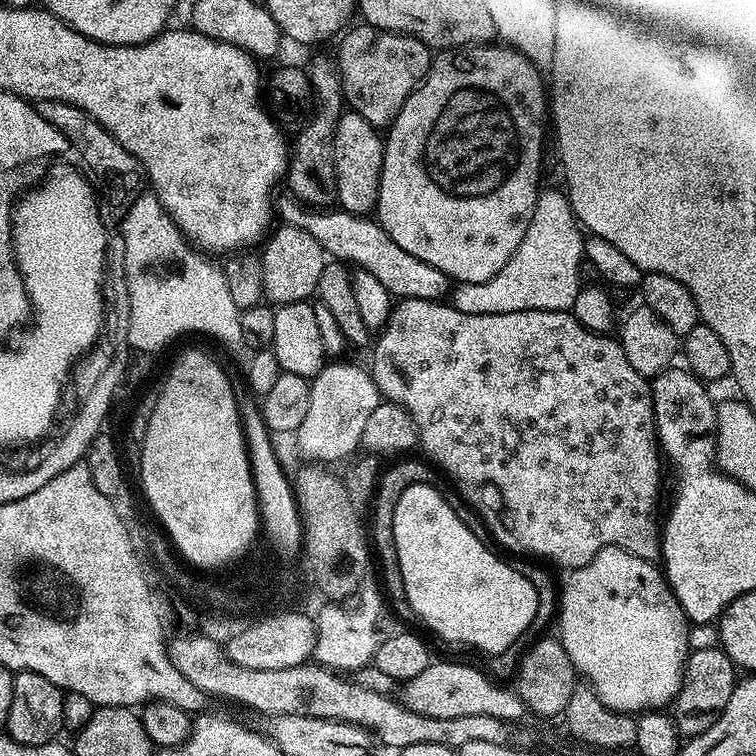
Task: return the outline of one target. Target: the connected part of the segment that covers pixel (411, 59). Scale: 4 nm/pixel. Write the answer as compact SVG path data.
M365 23L359 27L349 27L339 41L340 85L344 87L347 107L366 118L366 122L370 122L377 130L384 130L398 110L402 110L406 98L410 98L413 90L424 81L424 75L432 65L434 52L413 36L404 36L401 32L384 32L381 28L373 28Z

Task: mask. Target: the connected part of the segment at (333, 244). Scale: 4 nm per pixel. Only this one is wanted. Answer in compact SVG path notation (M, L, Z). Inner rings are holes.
M287 199L278 204L278 216L279 219L281 216L284 224L306 230L306 234L310 234L310 238L314 238L318 246L322 246L325 257L374 274L374 278L378 278L378 282L386 286L392 297L400 300L440 300L444 290L446 292L449 289L450 281L446 274L442 274L442 270L402 250L402 246L398 246L398 242L394 242L394 238L390 238L390 234L386 234L386 230L375 219L343 210L309 210L299 200Z

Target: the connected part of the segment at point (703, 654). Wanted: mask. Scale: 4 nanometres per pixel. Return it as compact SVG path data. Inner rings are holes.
M700 648L689 651L688 662L684 669L684 687L670 705L671 723L681 737L691 738L710 730L714 722L726 710L730 694L734 694L738 683L738 669L723 648Z

